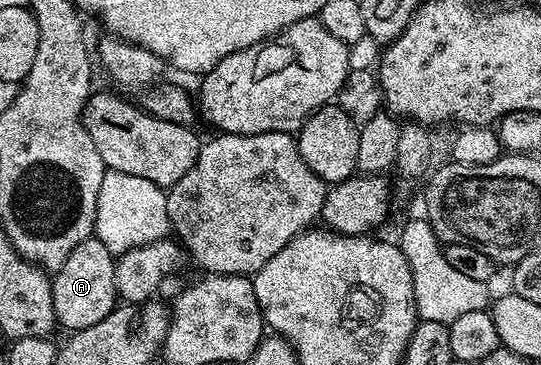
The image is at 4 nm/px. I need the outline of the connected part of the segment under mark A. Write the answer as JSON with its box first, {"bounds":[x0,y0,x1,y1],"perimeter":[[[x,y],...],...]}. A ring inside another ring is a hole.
{"bounds":[52,235,119,331],"perimeter":[[[96,235],[83,239],[83,243],[79,243],[71,255],[67,255],[61,268],[56,270],[52,282],[57,325],[65,328],[65,331],[92,327],[99,323],[99,319],[107,319],[107,315],[119,304],[115,255]]]}

